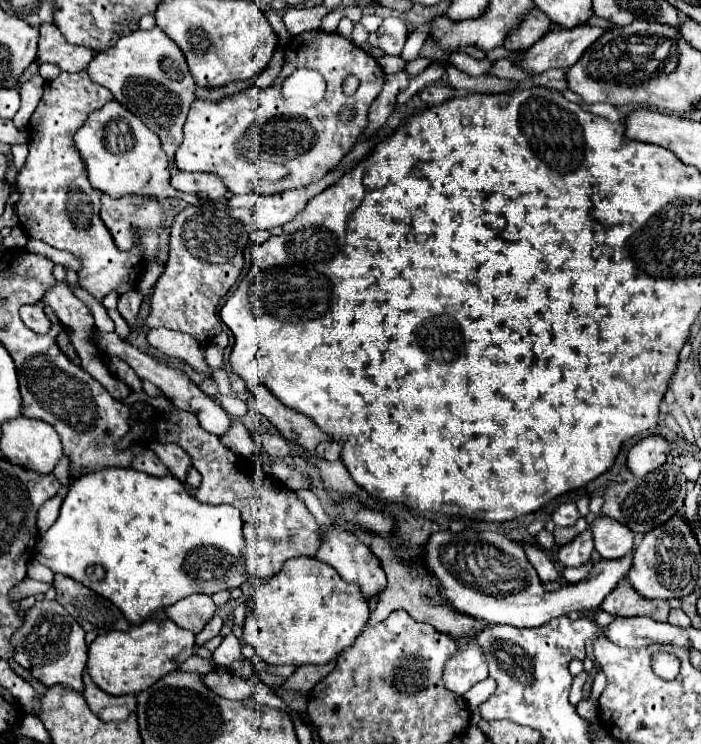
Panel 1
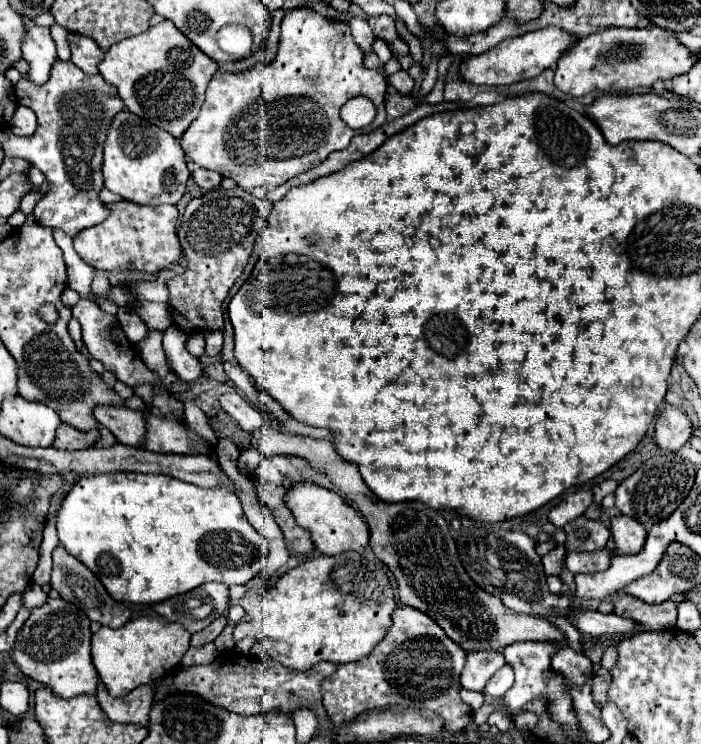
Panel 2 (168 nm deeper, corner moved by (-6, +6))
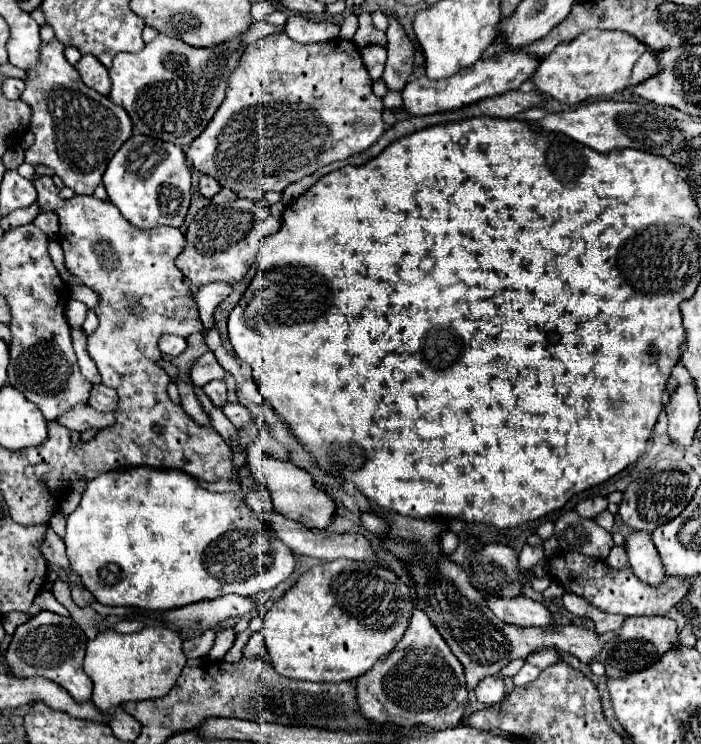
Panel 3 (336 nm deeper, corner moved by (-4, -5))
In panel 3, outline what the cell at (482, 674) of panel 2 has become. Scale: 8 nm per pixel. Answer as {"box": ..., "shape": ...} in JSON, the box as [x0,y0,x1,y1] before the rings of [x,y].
{"box":[474,676,506,706],"shape":[[[486,676],[484,680],[478,682],[478,686],[474,688],[474,694],[476,694],[478,702],[482,702],[482,704],[488,704],[488,706],[498,704],[506,696],[504,682],[498,676]]]}

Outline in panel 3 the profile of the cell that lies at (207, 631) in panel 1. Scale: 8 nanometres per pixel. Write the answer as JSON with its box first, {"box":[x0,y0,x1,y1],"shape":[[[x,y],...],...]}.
{"box":[184,630,216,658],"shape":[[[206,630],[206,634],[198,636],[196,640],[186,640],[184,642],[184,654],[188,658],[202,658],[210,652],[212,644],[214,644],[214,638],[216,638],[216,630]]]}

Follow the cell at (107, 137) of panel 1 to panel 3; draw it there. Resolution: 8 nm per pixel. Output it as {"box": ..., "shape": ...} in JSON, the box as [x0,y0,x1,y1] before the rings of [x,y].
{"box":[104,134,190,228],"shape":[[[134,134],[122,144],[122,148],[108,162],[108,168],[104,172],[104,188],[108,192],[110,202],[120,210],[120,214],[130,224],[138,228],[154,228],[154,226],[180,228],[190,206],[190,168],[186,166],[182,148],[144,134]]]}

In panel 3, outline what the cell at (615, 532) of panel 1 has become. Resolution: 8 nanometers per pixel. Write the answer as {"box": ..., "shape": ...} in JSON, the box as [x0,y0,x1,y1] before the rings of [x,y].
{"box":[624,532,666,584],"shape":[[[634,532],[626,536],[624,548],[628,554],[630,568],[640,580],[648,584],[660,584],[660,580],[664,580],[666,574],[664,574],[658,550],[654,550],[654,542],[650,540],[648,532]]]}

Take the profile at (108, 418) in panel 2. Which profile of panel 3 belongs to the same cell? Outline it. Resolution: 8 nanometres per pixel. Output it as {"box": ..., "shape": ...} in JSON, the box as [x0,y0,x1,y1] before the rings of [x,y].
{"box":[58,406,116,432],"shape":[[[82,406],[82,408],[74,408],[74,412],[68,412],[68,416],[62,416],[62,420],[58,422],[74,432],[84,432],[88,428],[94,430],[110,428],[116,424],[116,418],[112,414],[102,414],[92,406]]]}

